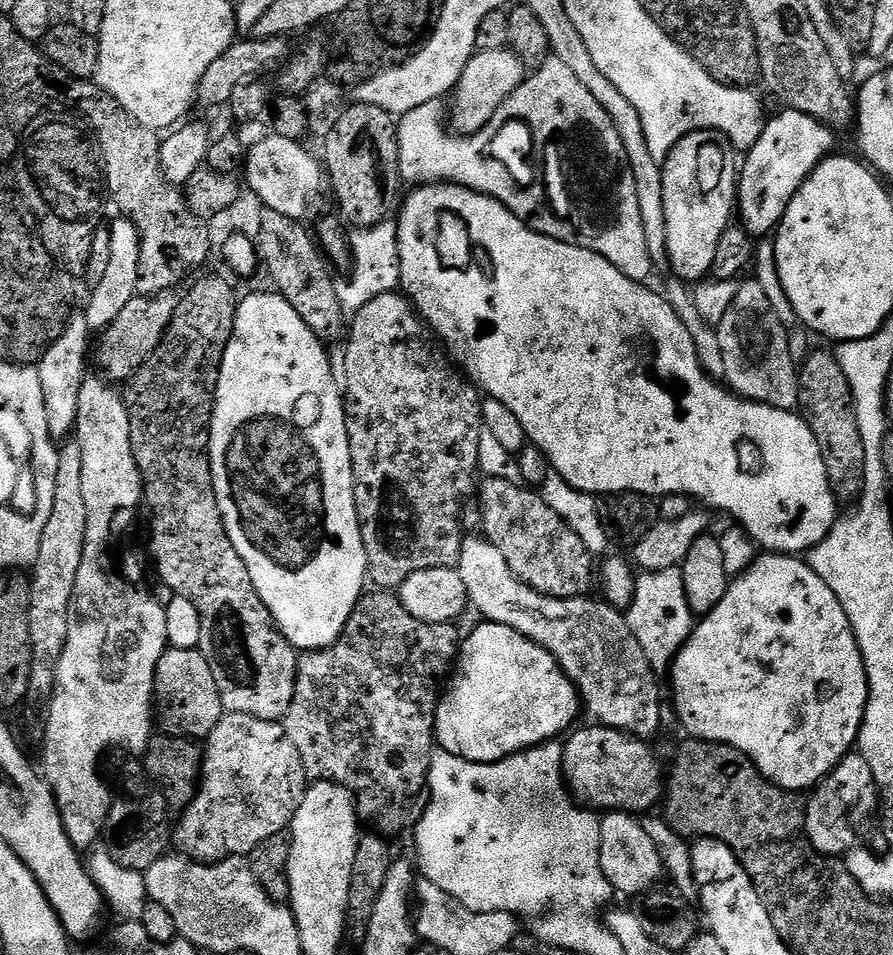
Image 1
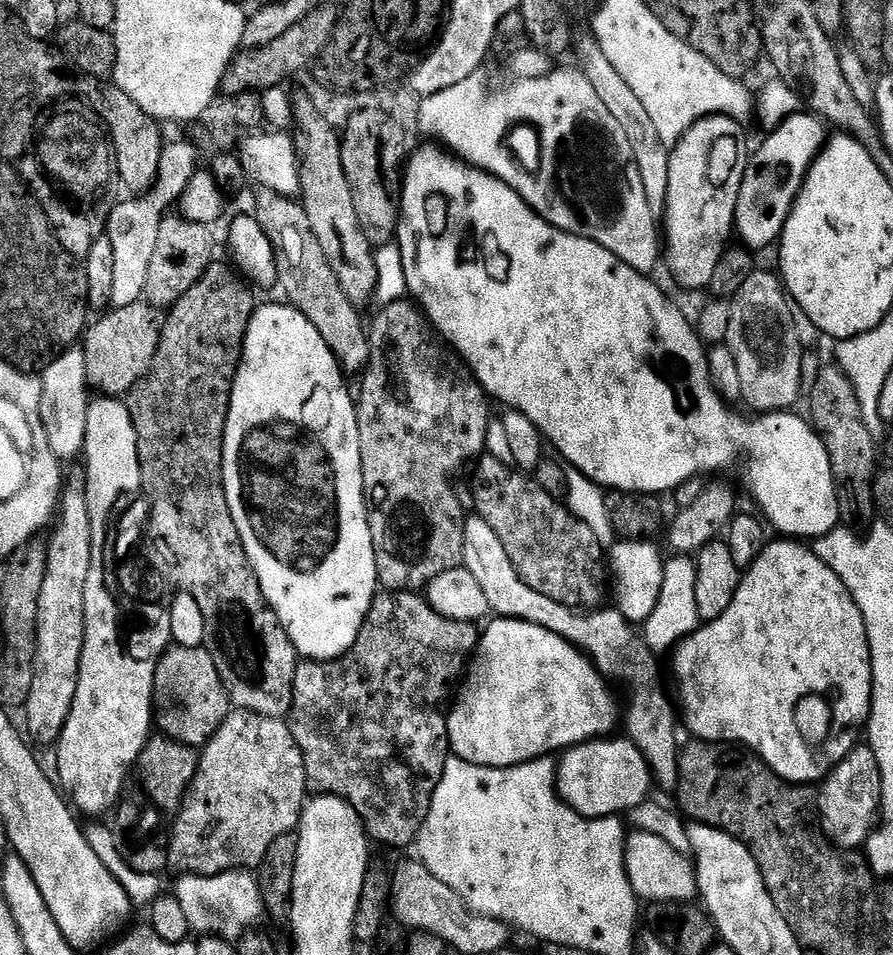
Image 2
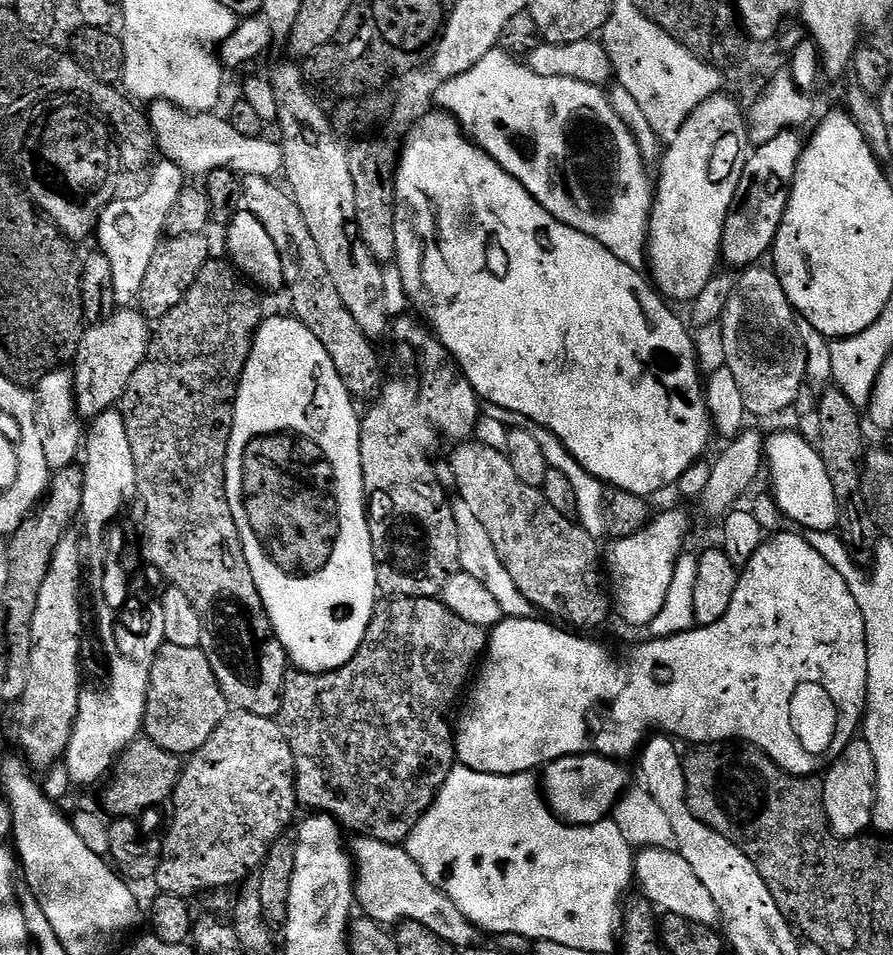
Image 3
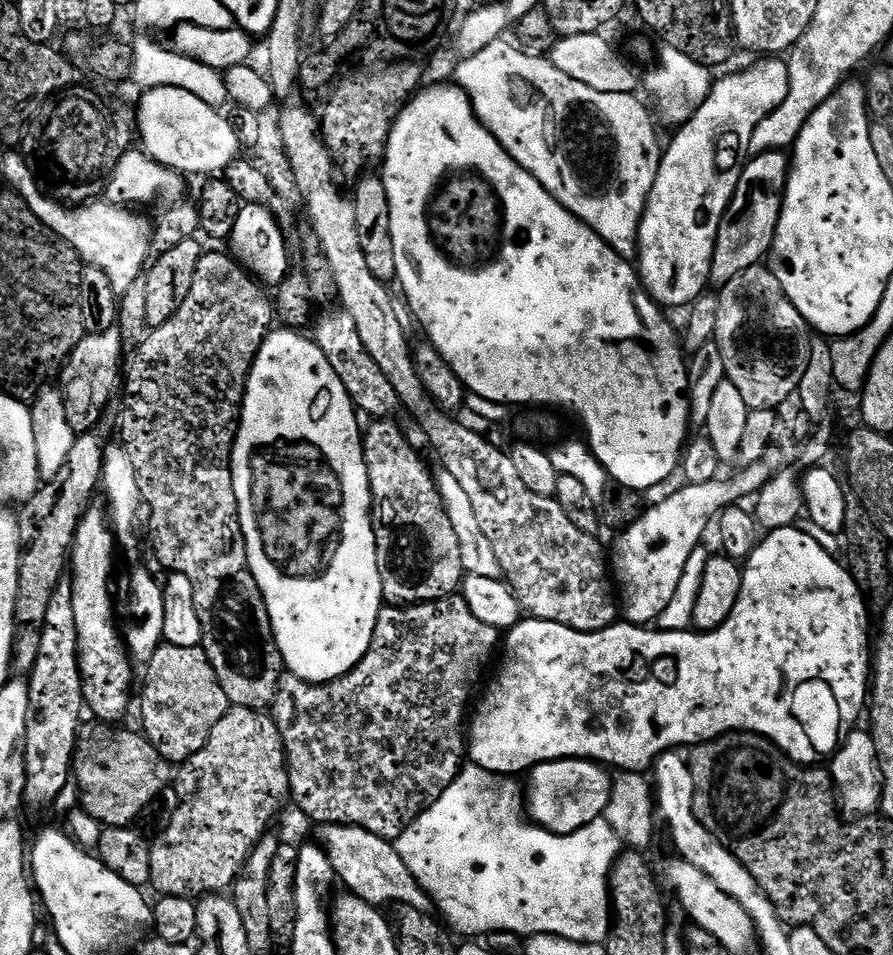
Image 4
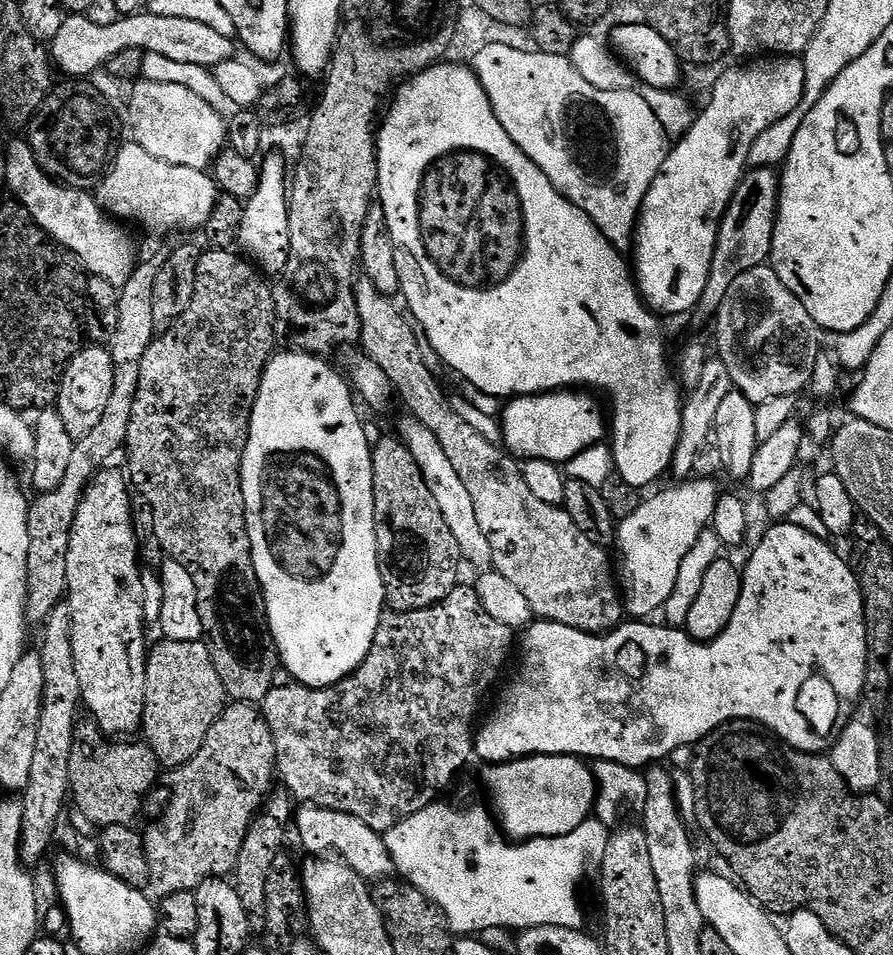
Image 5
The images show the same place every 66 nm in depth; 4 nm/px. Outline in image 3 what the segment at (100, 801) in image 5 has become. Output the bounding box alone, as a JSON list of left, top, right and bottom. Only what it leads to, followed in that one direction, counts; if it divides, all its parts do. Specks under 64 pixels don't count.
[103,738,181,818]

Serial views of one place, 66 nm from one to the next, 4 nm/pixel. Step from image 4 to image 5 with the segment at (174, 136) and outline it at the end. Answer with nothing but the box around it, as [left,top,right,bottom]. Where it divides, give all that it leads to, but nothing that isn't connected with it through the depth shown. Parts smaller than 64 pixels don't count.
[129,78,227,171]

